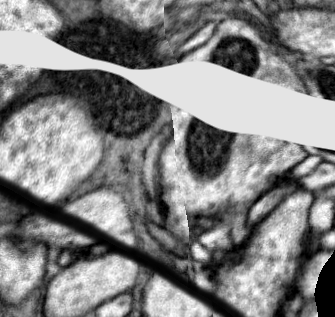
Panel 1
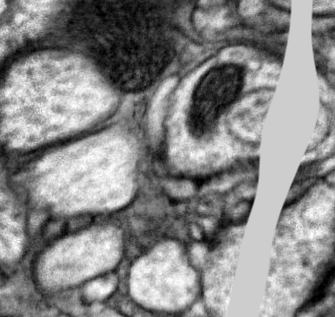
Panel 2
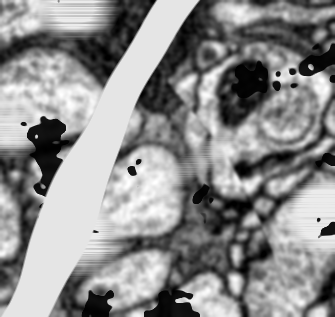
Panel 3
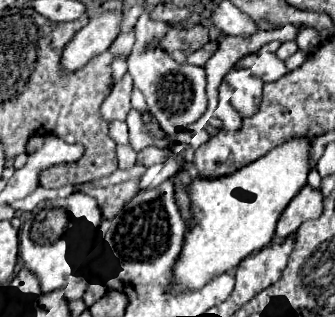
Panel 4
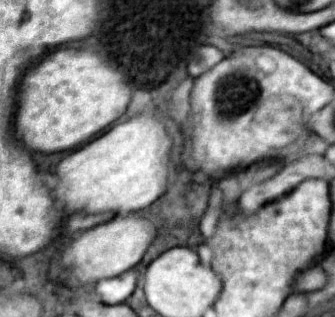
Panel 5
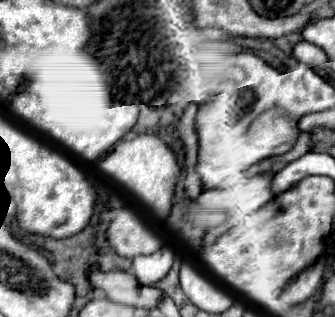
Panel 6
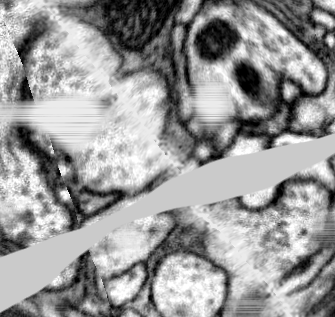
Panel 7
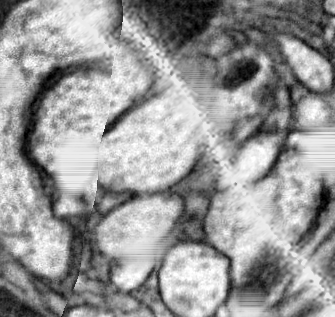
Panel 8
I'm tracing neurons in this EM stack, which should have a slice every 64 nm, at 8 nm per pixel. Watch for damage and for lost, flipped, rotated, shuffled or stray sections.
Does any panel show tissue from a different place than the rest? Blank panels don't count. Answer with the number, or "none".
4

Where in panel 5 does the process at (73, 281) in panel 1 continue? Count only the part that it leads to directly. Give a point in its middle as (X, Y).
(109, 250)

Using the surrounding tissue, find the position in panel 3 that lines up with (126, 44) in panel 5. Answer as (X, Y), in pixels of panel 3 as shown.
(114, 48)

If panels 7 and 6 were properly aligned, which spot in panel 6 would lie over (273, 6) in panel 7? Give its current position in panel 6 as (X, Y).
(268, 52)

